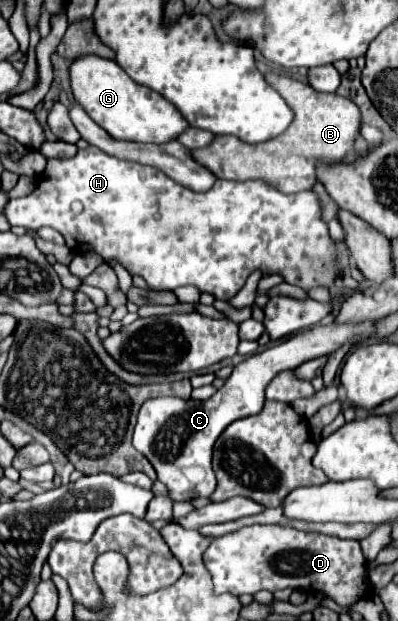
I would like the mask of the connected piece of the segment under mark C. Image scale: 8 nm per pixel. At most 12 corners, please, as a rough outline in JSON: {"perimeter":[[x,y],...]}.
{"perimeter":[[377,320],[303,330],[233,368],[209,400],[153,398],[133,446],[171,500],[211,496],[213,444],[261,412],[283,370],[369,338]]}

